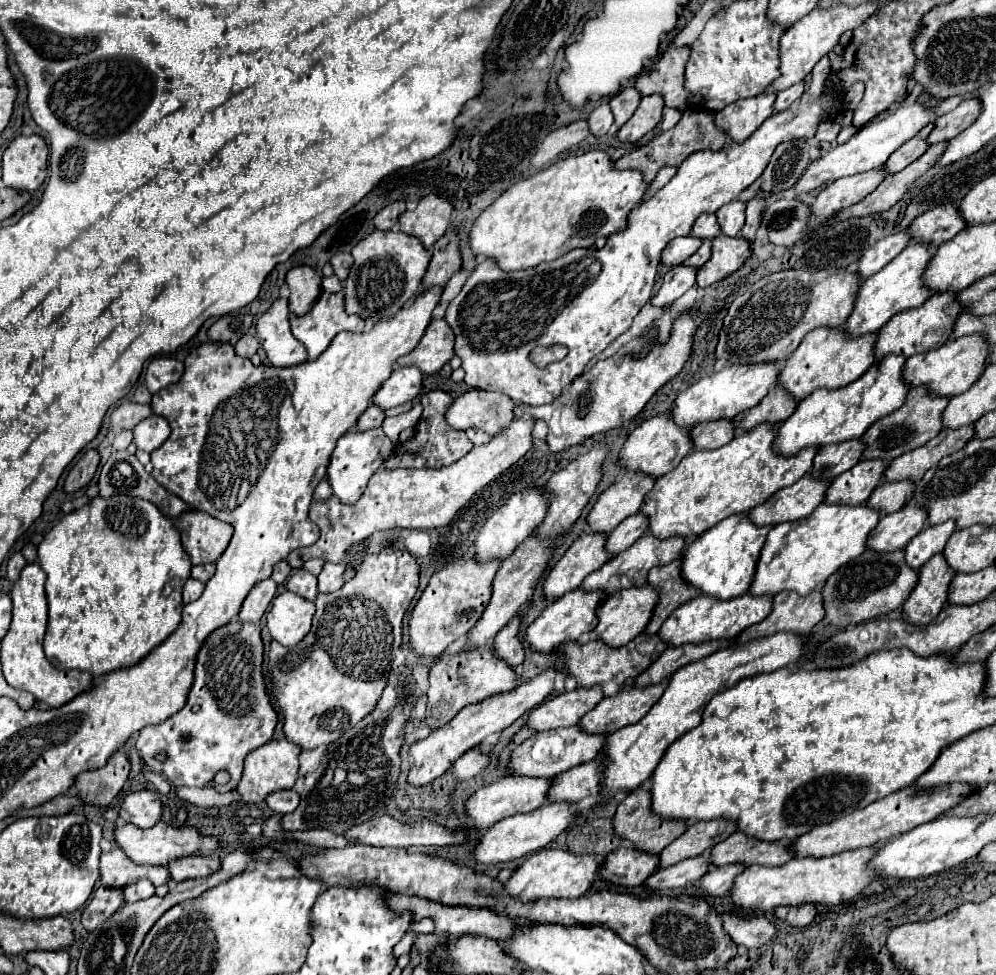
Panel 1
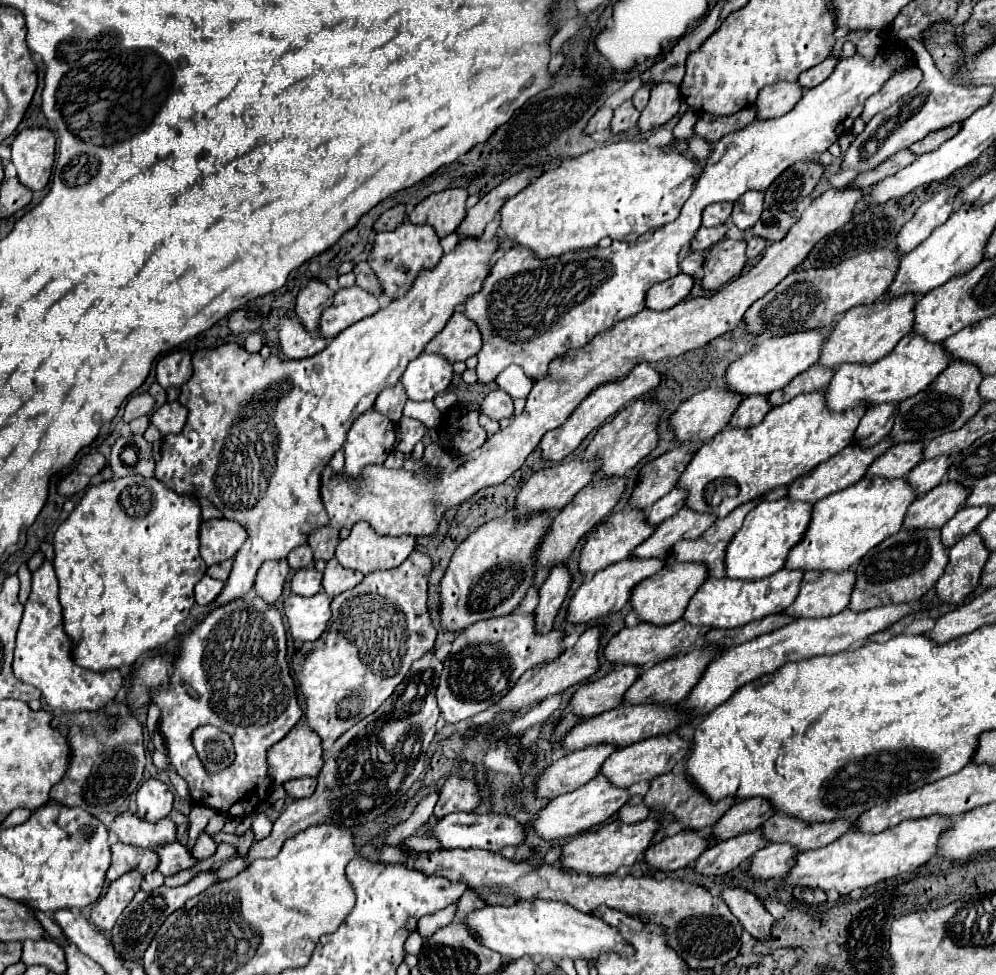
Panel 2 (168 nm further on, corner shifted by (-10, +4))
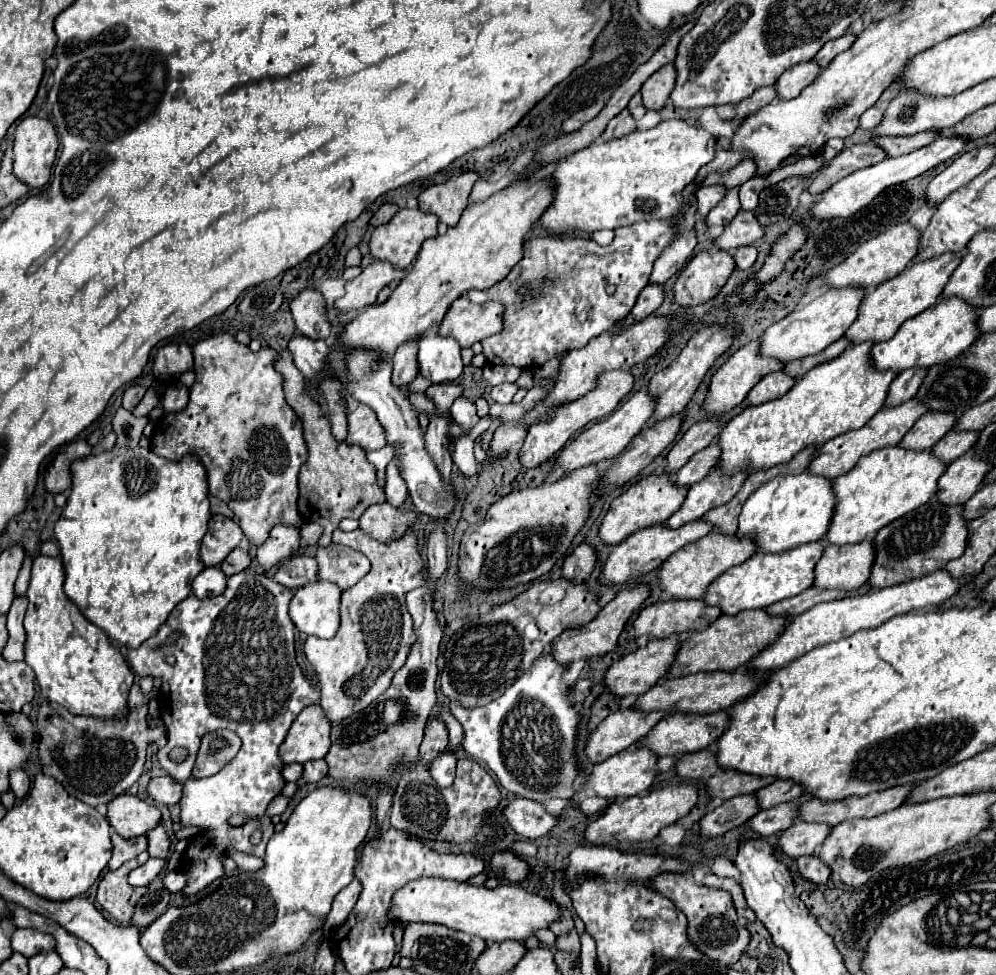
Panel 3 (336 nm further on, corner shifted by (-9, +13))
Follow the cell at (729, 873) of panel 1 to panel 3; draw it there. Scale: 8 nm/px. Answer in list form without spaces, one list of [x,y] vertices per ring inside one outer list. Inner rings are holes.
[[[795,821],[795,825],[791,825],[787,831],[781,833],[779,849],[793,859],[801,855],[813,855],[819,851],[819,845],[823,845],[831,829],[833,827],[827,823]]]

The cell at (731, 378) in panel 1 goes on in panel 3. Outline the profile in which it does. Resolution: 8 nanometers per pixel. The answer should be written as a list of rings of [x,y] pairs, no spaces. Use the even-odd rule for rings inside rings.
[[[831,287],[823,297],[807,303],[799,311],[793,311],[787,317],[783,317],[781,321],[777,321],[775,325],[771,325],[761,337],[761,353],[789,363],[793,359],[801,359],[801,357],[823,351],[833,341],[837,341],[845,335],[845,331],[857,319],[859,305],[865,299],[865,295],[867,295],[867,291],[863,287],[845,287],[845,289]]]

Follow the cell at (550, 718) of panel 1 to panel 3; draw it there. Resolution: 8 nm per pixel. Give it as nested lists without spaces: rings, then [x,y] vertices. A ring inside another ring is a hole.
[[[669,635],[665,639],[651,639],[647,647],[643,649],[637,649],[629,655],[625,655],[623,659],[615,661],[611,665],[611,669],[607,671],[605,675],[605,681],[607,681],[607,687],[611,689],[613,695],[617,697],[625,697],[625,695],[641,695],[645,691],[649,691],[653,685],[657,685],[661,679],[667,677],[673,661],[675,661],[675,655],[677,655],[677,649],[679,649],[679,635]]]

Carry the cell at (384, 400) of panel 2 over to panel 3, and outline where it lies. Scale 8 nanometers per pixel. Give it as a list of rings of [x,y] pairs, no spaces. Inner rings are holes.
[[[405,341],[399,345],[399,349],[393,355],[393,381],[399,387],[409,385],[417,373],[419,373],[419,363],[417,363],[417,341]]]

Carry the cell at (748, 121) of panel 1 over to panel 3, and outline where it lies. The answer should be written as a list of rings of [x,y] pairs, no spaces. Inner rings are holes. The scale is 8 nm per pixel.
[[[805,61],[805,63],[799,63],[799,65],[787,69],[777,81],[779,97],[781,99],[797,97],[807,85],[811,85],[815,81],[819,71],[821,71],[821,67],[815,61]]]

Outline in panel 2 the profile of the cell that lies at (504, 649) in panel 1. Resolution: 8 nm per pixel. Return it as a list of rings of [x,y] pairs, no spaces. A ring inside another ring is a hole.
[[[564,566],[554,568],[548,580],[540,586],[538,606],[534,610],[534,624],[538,634],[546,634],[552,630],[552,620],[558,614],[568,588],[570,588],[570,574]]]

